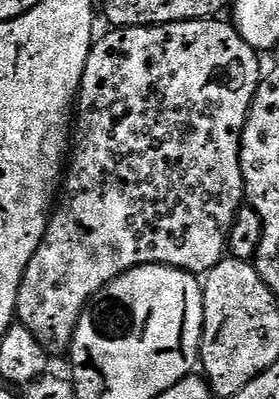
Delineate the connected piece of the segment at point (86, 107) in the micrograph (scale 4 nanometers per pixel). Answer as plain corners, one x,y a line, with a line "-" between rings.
202,19
199,21
172,21
166,25
131,25
117,27
106,37
98,36
89,52
87,67
83,71
81,91
75,102
75,128
71,133
71,156
67,161
67,176
63,181
65,193
45,228
45,237
35,251
19,287
16,320
25,325
35,339
51,355
70,352
73,336
81,313
89,302
119,275
140,265
169,265
194,275
204,275
215,263
227,256
229,228
233,218
243,208
245,184
241,170
241,132
247,123
255,91
261,85
263,68
258,50
253,49
225,19

